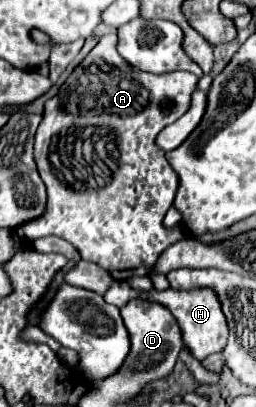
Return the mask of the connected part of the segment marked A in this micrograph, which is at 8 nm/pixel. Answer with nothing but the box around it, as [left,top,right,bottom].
[17,33,199,291]

